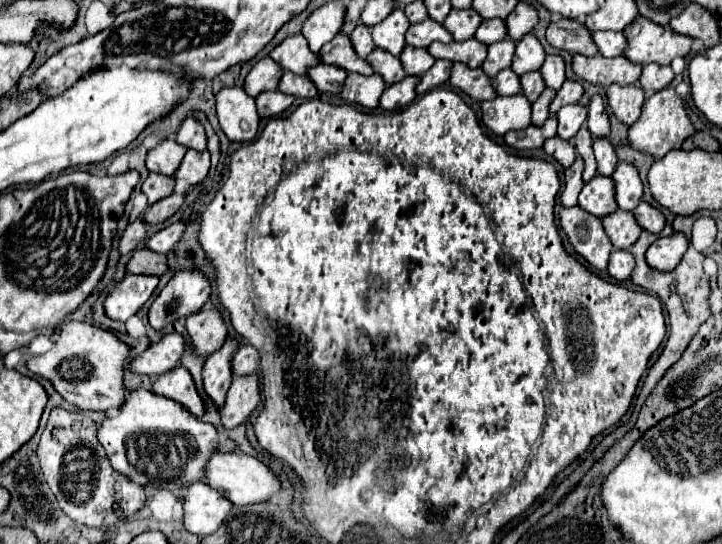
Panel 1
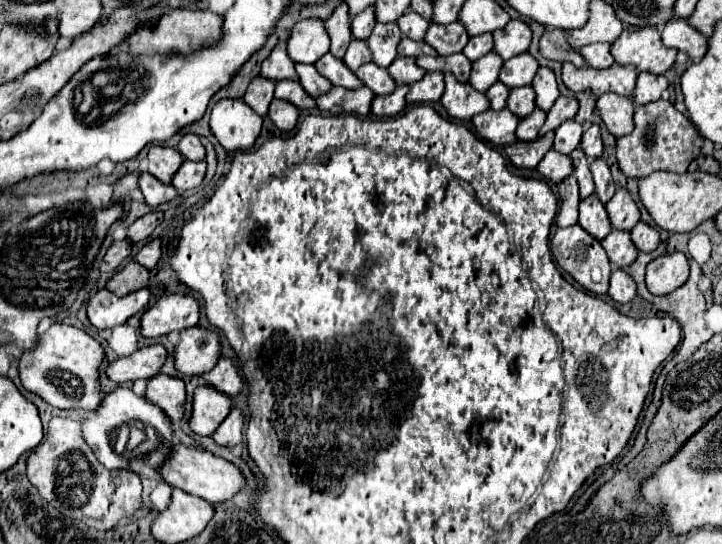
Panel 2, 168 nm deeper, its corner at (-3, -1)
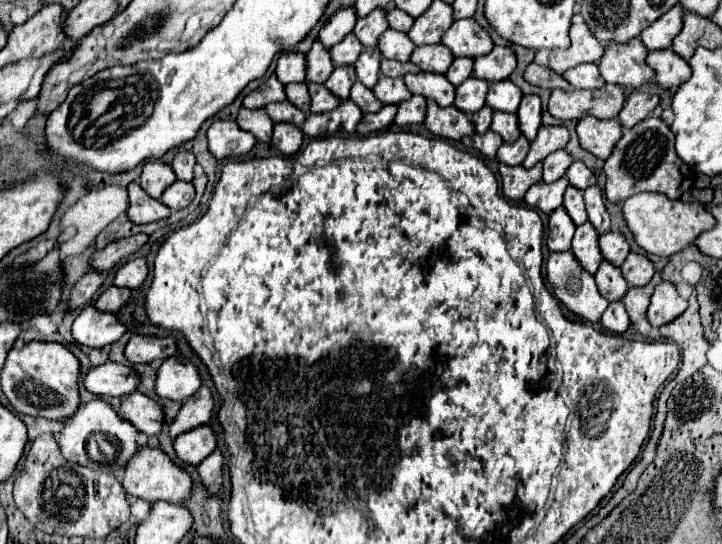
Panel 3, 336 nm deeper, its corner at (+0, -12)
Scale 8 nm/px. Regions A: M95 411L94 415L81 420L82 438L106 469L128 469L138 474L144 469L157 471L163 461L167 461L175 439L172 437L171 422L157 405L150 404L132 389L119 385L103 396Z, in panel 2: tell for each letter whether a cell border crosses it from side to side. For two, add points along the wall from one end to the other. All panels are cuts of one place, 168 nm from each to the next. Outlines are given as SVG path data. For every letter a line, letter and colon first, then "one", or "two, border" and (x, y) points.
A: one

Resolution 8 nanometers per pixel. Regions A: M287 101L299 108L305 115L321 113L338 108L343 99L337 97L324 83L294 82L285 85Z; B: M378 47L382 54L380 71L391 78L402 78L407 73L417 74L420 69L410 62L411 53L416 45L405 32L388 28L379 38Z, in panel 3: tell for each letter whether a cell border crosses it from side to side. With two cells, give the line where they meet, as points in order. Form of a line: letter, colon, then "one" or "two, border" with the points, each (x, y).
A: two, border (307, 82), (307, 90), (310, 96), (310, 112)
B: two, border (382, 59), (387, 57), (400, 61), (409, 61)

